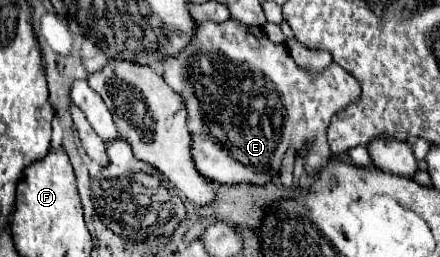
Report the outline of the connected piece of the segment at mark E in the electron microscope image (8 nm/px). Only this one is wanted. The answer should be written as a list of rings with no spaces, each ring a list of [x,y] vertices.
[[[229,19],[225,23],[199,23],[193,43],[173,59],[165,59],[165,81],[173,91],[185,97],[189,105],[189,131],[193,131],[193,159],[201,175],[225,185],[265,185],[273,175],[281,173],[283,155],[293,149],[295,157],[309,145],[305,155],[305,171],[317,175],[329,161],[331,149],[327,145],[327,125],[331,117],[359,101],[361,85],[353,75],[331,63],[321,73],[311,75],[301,69],[289,55],[285,45],[269,41],[261,27],[249,27],[241,21]]]

